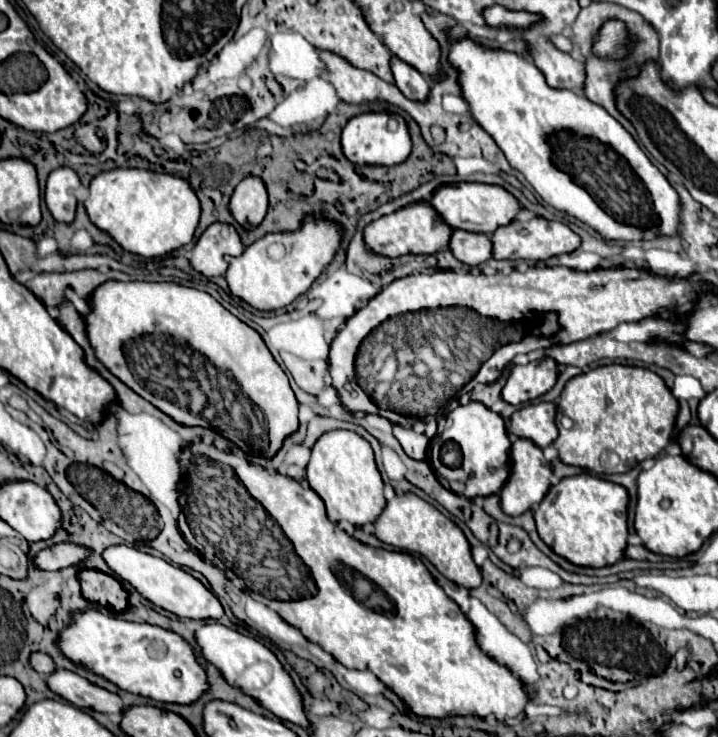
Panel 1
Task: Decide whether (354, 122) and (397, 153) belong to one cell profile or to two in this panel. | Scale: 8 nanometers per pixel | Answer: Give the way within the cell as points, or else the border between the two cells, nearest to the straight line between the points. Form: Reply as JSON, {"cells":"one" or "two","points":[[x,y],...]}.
{"cells":"one","points":[[361,122],[389,141]]}

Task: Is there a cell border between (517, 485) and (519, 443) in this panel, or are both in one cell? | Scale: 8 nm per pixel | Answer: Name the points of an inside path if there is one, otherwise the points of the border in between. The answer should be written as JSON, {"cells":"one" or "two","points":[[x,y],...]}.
{"cells":"one","points":[[516,476]]}

